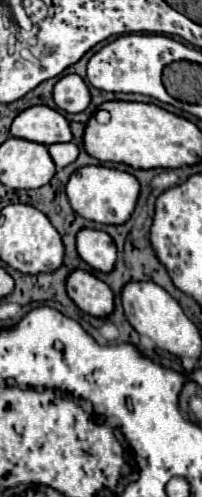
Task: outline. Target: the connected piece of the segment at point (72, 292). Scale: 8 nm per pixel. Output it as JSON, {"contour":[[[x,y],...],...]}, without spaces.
{"contour":[[[74,270],[66,282],[68,296],[76,302],[76,306],[96,318],[106,318],[114,312],[114,294],[112,290],[84,270]]]}

